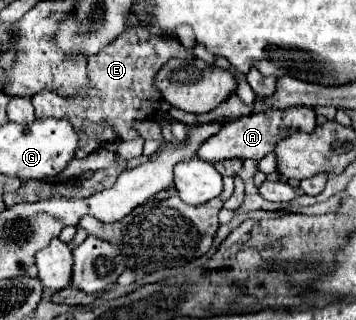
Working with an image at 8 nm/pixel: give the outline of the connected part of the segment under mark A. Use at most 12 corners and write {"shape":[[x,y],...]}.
{"shape":[[298,106],[228,120],[202,148],[208,162],[260,160],[294,132],[314,132]]}

